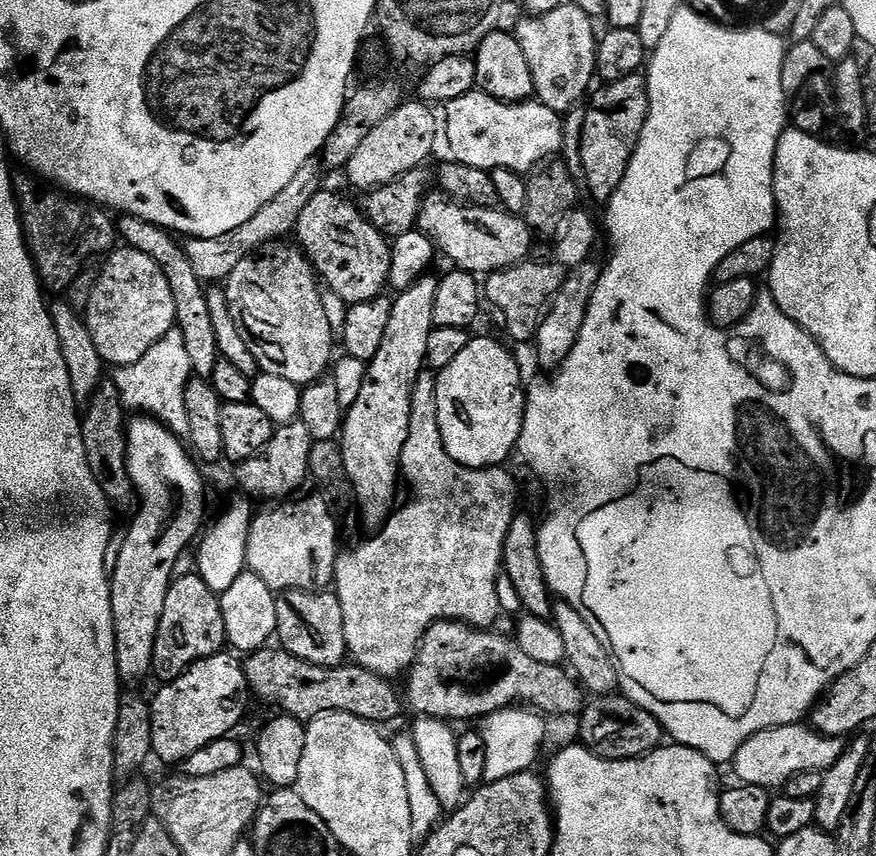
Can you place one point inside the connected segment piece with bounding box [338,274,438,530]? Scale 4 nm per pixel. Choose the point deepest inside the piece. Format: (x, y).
(375, 429)

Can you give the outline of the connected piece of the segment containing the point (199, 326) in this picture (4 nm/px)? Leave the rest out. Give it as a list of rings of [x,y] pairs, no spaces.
[[[136,216],[121,217],[117,223],[119,237],[127,247],[140,253],[150,254],[154,262],[158,262],[166,276],[166,282],[173,291],[176,325],[182,332],[186,342],[187,353],[190,354],[190,366],[193,373],[200,378],[210,378],[214,374],[214,366],[222,359],[218,350],[218,337],[214,334],[207,293],[203,283],[194,274],[190,260],[186,258],[181,243],[167,229],[156,224],[147,223]]]

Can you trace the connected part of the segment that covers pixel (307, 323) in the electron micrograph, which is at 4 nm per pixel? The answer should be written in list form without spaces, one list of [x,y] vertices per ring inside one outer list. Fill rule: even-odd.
[[[277,242],[242,258],[228,275],[224,293],[242,340],[261,372],[307,386],[329,371],[334,337],[322,304],[322,284],[299,247]]]

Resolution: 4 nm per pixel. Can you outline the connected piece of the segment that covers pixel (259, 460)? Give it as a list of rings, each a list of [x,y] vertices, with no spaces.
[[[298,418],[291,424],[281,424],[273,431],[270,442],[257,455],[249,460],[235,465],[235,487],[241,488],[248,496],[253,496],[256,500],[272,500],[280,502],[291,497],[292,492],[305,479],[309,479],[308,459],[314,441],[310,430]]]

